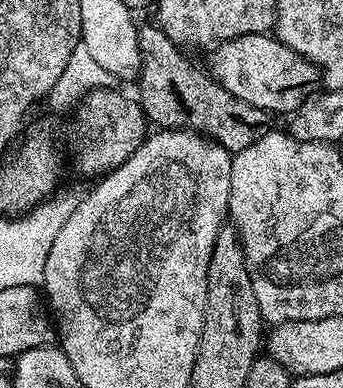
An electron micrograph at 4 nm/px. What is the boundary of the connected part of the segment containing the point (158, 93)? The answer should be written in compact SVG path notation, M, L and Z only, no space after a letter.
M142 25L137 32L141 45L141 109L150 123L167 130L191 130L223 147L236 152L255 144L270 133L271 115L268 110L255 108L239 96L231 96L216 77L204 74L185 59L186 51L177 46L161 31L160 26Z

